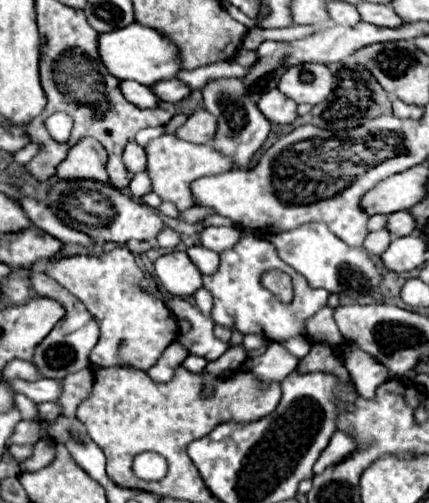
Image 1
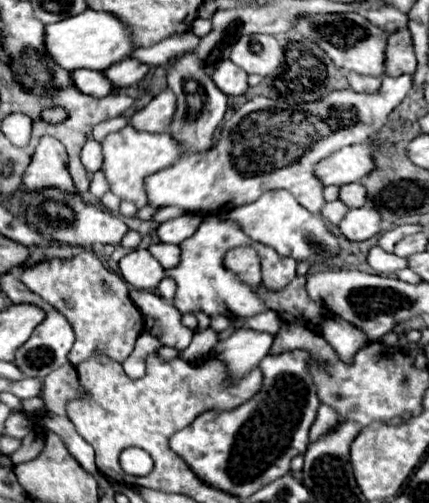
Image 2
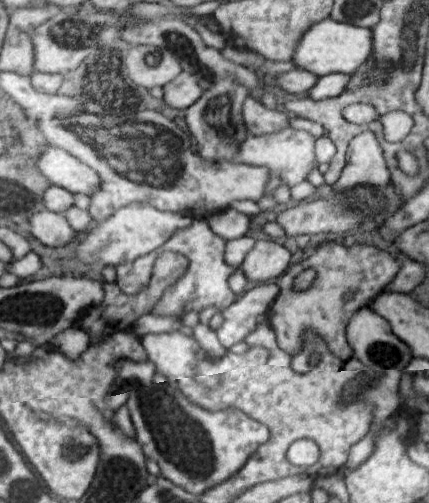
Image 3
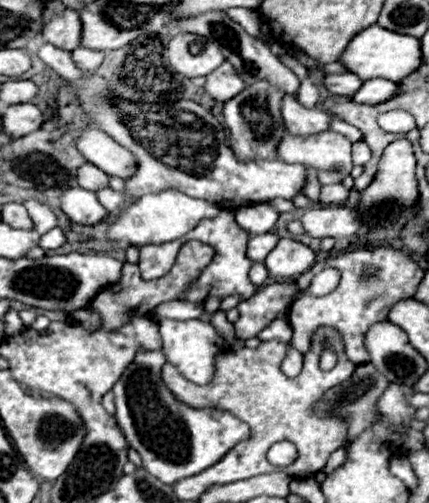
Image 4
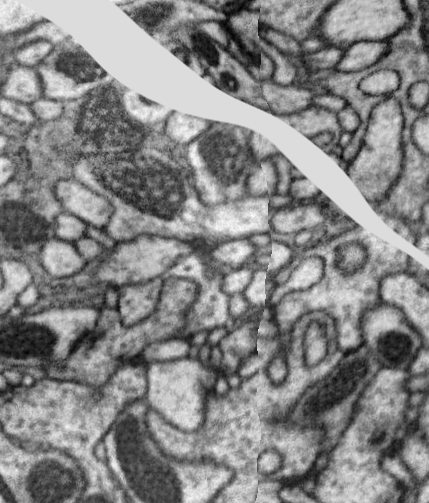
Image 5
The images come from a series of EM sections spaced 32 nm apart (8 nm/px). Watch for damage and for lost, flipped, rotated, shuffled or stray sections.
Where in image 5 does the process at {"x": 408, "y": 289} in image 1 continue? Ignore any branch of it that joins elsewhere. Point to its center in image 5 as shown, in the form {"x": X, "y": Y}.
{"x": 28, "y": 299}

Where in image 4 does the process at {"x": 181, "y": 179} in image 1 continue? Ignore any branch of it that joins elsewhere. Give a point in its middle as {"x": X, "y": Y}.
{"x": 330, "y": 152}

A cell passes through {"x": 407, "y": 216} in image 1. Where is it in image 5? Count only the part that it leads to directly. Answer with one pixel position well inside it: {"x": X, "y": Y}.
{"x": 67, "y": 227}

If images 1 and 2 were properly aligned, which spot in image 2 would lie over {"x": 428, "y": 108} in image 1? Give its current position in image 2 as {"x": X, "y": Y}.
{"x": 384, "y": 81}

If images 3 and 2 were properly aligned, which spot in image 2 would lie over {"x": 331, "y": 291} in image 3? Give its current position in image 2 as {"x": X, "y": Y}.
{"x": 83, "y": 298}

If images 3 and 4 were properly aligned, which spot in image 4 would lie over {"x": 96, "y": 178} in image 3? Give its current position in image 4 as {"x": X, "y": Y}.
{"x": 128, "y": 160}

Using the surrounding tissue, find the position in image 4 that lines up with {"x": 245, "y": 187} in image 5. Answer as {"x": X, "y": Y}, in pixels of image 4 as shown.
{"x": 279, "y": 152}

